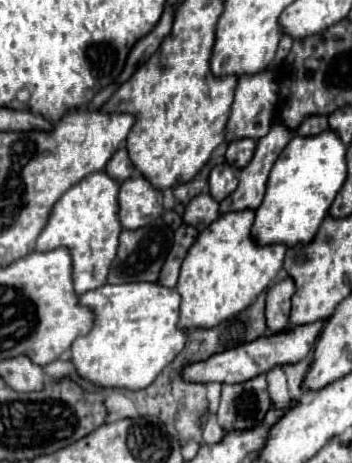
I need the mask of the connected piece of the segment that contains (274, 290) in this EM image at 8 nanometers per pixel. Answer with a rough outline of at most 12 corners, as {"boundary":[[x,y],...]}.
{"boundary":[[293,278],[267,290],[265,318],[271,332],[289,326]]}

